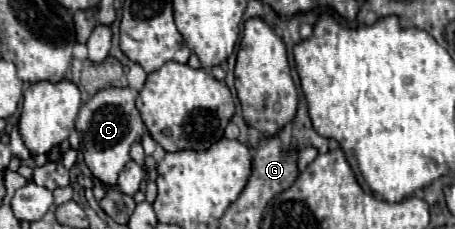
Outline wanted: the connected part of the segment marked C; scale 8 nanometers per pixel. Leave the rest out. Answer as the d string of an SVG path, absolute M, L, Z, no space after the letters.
M106 87L80 107L76 119L76 129L82 135L80 151L84 153L84 161L92 175L98 177L104 185L114 185L118 181L118 173L130 161L130 145L140 141L146 131L136 109L136 97L138 91L134 87Z

